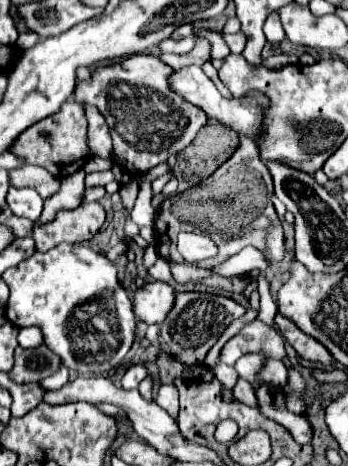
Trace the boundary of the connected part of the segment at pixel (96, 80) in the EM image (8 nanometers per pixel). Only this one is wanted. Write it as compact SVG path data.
M130 55L118 63L110 63L104 67L94 69L92 77L88 81L78 81L74 89L74 101L80 105L94 105L102 117L106 119L114 143L114 161L126 169L130 175L144 175L158 163L164 163L170 153L182 151L196 133L206 125L206 113L184 99L180 99L176 93L168 87L168 77L174 69L166 65L160 57L154 55Z

